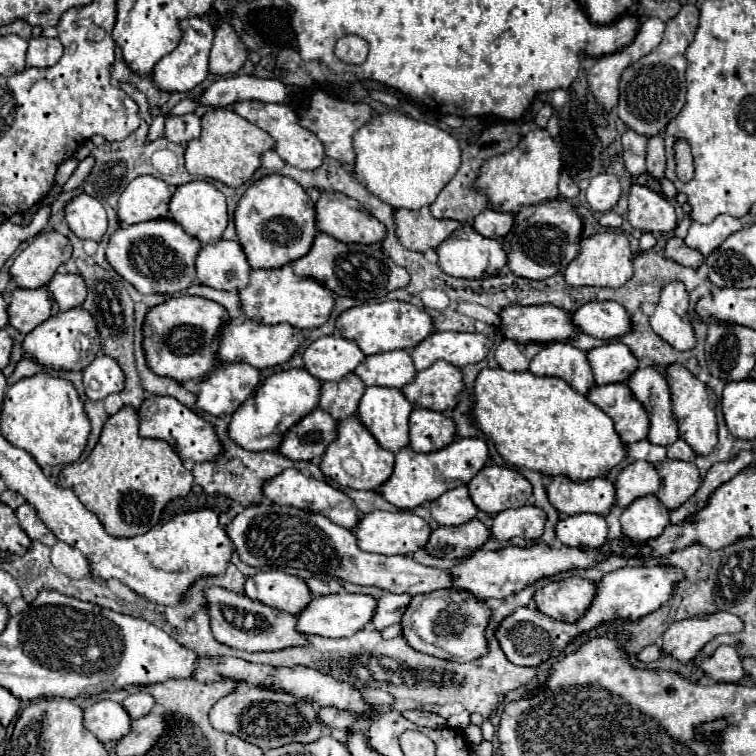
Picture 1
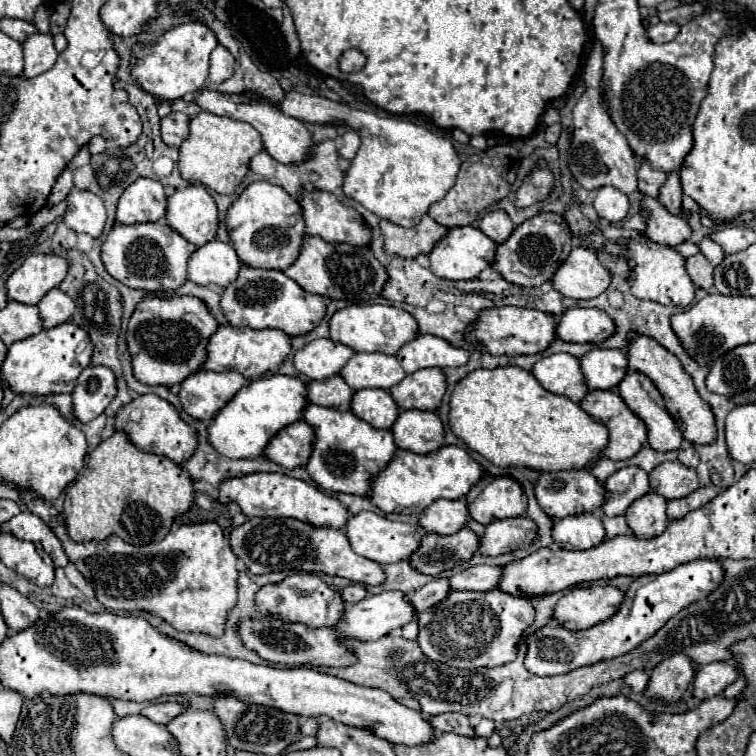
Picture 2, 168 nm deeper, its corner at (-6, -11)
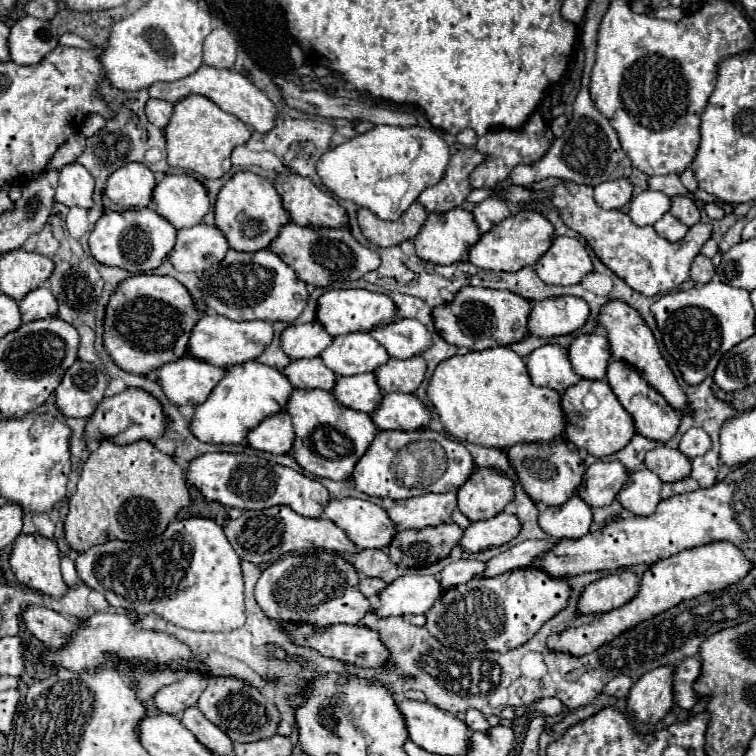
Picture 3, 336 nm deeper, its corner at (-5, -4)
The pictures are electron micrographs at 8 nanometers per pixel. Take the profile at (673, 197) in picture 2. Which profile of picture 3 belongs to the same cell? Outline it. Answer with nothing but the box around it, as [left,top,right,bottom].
[669,196,699,226]

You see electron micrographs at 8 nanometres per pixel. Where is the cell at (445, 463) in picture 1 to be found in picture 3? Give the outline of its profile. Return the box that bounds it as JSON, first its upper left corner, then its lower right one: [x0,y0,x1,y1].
[353,430,475,500]

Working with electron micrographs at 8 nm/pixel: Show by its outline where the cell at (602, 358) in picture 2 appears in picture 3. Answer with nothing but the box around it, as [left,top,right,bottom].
[569,334,611,380]

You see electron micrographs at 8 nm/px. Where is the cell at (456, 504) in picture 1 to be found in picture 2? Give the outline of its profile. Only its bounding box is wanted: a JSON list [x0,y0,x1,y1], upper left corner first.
[418,499,468,535]

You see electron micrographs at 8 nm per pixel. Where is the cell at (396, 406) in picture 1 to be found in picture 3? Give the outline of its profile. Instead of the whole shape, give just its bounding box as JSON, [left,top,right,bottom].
[333,374,383,414]

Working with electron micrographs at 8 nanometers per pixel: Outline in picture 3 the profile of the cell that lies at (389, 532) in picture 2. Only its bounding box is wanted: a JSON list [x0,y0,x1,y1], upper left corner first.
[323,500,399,550]

